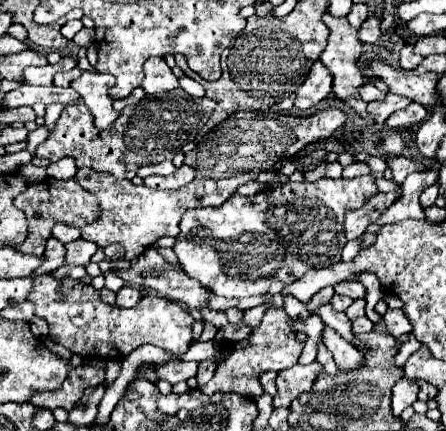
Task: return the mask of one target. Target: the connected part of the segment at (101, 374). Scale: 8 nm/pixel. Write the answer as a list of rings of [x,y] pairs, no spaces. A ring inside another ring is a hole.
[[[93,364],[72,368],[67,380],[63,382],[63,386],[59,390],[33,394],[31,404],[37,404],[41,408],[51,408],[51,410],[55,410],[55,408],[73,410],[75,406],[79,406],[85,390],[97,388],[103,382],[103,378],[105,378],[105,368],[99,368]]]

